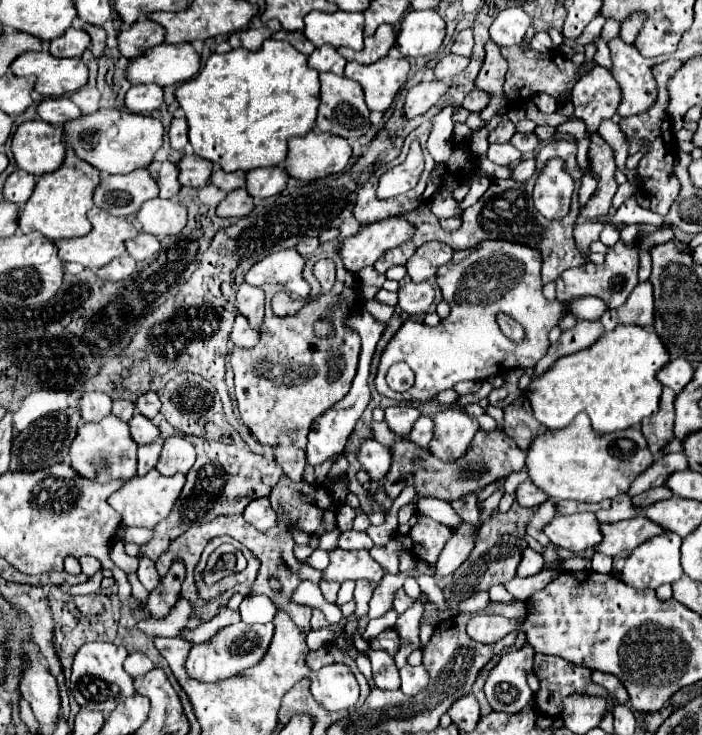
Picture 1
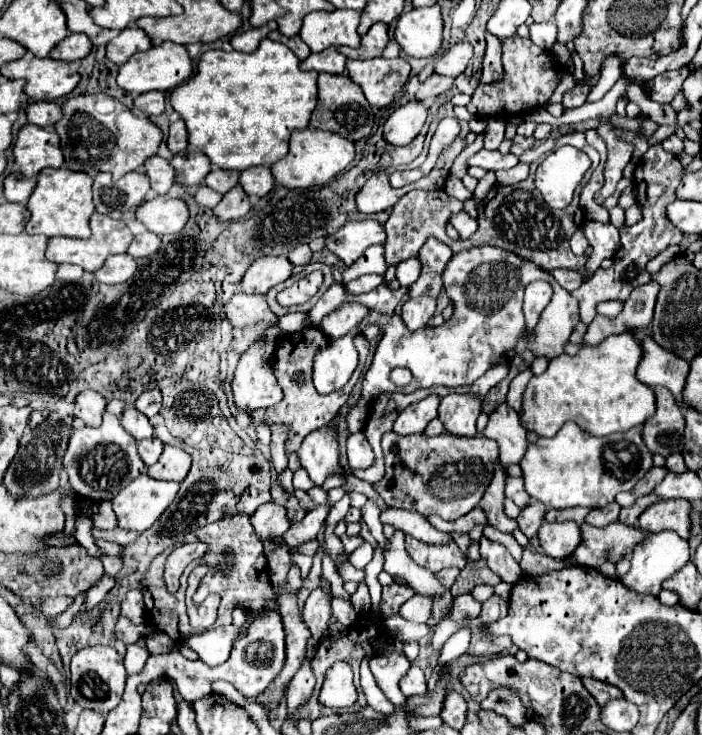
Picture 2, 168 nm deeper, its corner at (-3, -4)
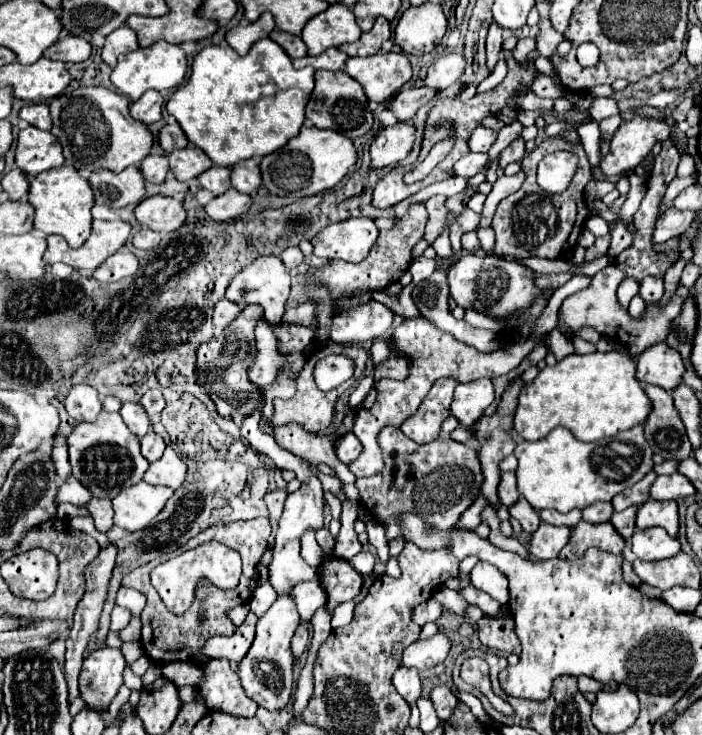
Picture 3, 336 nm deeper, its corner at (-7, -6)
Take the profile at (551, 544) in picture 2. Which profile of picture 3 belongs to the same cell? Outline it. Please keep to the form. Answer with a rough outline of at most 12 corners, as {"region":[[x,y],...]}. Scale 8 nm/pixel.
{"region":[[540,523],[530,541],[538,559],[554,559],[570,539],[570,527]]}

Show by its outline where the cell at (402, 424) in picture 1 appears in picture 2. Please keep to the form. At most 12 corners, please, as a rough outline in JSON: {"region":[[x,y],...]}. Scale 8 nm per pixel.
{"region":[[438,397],[400,411],[394,431],[422,433],[438,413]]}

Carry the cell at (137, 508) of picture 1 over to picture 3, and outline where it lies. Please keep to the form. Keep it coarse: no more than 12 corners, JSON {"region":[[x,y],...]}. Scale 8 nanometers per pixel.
{"region":[[144,481],[112,499],[114,525],[144,529],[174,491]]}

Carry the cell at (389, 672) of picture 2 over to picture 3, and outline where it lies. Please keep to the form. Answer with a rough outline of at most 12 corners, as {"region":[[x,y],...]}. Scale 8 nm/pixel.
{"region":[[444,633],[418,639],[404,649],[402,665],[428,669],[452,647]]}

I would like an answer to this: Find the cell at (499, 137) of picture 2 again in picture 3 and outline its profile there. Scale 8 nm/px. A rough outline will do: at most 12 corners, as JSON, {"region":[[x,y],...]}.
{"region":[[476,127],[468,139],[474,153],[488,153],[496,131]]}

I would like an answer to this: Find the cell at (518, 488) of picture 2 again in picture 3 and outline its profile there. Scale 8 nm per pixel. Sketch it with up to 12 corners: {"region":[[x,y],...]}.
{"region":[[502,473],[498,483],[500,505],[510,507],[520,493],[516,475]]}

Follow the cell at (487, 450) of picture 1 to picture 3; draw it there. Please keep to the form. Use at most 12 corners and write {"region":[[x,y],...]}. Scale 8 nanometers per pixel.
{"region":[[378,433],[360,507],[404,539],[406,511],[452,529],[484,481],[474,449]]}

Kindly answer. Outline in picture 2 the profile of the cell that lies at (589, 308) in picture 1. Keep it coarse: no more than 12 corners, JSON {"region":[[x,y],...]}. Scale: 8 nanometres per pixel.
{"region":[[604,301],[598,313],[616,317],[622,311],[620,301]]}

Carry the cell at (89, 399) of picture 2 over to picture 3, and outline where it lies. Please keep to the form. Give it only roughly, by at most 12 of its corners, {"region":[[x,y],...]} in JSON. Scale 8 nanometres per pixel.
{"region":[[86,383],[72,385],[64,405],[76,421],[98,419],[98,391]]}

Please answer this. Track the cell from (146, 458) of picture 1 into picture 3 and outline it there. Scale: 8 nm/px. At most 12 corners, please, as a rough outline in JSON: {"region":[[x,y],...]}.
{"region":[[154,431],[140,439],[142,455],[150,463],[166,449],[164,439]]}

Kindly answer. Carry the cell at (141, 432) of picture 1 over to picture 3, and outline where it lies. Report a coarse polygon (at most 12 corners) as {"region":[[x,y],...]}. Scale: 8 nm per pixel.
{"region":[[122,403],[120,415],[136,437],[150,431],[140,403]]}

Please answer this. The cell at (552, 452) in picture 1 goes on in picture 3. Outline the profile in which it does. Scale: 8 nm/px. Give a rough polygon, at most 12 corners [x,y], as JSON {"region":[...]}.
{"region":[[642,425],[580,443],[520,441],[518,493],[568,513],[652,471]]}

